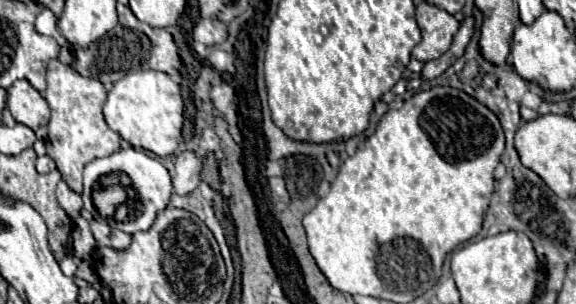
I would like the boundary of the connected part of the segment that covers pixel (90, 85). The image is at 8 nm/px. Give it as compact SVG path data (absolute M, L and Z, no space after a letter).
M57 58L47 66L47 90L45 100L51 108L51 122L49 122L49 136L47 156L57 164L57 170L63 174L63 180L71 190L81 194L81 172L87 162L95 158L109 156L119 150L121 136L113 132L107 122L103 120L103 104L107 98L107 90L97 78L85 78L77 74L71 66L61 64Z

